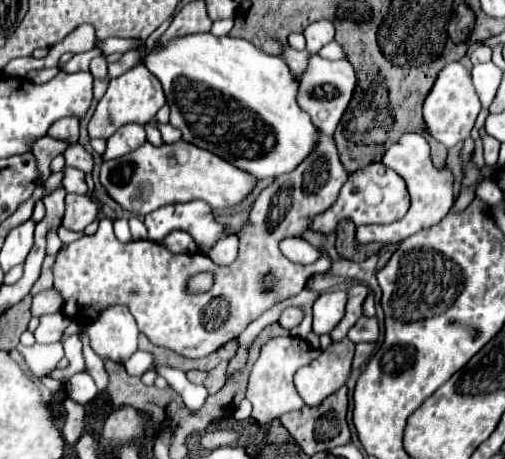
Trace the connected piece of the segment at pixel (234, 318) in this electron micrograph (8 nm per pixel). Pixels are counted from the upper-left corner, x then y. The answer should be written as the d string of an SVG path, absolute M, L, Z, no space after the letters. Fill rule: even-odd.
M321 135L315 151L293 173L277 177L261 191L249 219L237 231L239 255L225 267L216 266L202 253L169 253L155 241L121 243L113 235L111 219L101 219L95 235L85 235L57 253L53 287L63 299L61 311L85 327L97 321L99 313L107 307L127 305L139 331L145 333L153 345L187 357L205 357L239 337L261 313L301 293L313 275L329 271L331 257L327 251L321 249L321 257L311 265L299 265L279 251L279 243L285 237L301 237L313 217L325 213L325 209L337 201L337 193L345 181L347 173L339 161L333 139ZM201 263L203 271L215 273L215 285L205 297L189 297L185 293L185 281L201 271Z

